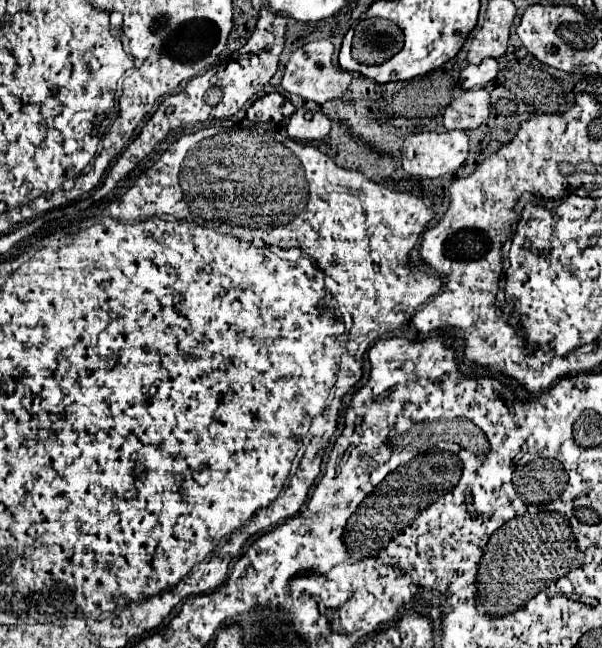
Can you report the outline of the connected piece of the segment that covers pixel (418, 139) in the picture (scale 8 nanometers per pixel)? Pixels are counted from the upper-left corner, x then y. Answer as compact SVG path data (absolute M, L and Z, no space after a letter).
M465 131L419 133L403 143L401 165L409 175L441 177L463 165L469 153L469 137Z

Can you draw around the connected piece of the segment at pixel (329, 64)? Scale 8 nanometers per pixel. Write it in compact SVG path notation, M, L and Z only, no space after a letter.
M313 41L303 45L301 49L297 49L287 67L285 67L285 75L283 75L283 89L289 91L291 95L299 95L307 101L315 101L315 103L325 103L331 99L341 99L351 85L353 79L353 71L345 71L345 69L337 69L333 67L333 43L331 41Z

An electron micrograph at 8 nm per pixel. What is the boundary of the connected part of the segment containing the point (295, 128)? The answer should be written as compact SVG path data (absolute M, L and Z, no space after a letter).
M295 111L289 119L289 125L287 125L287 133L299 141L323 139L329 133L329 129L331 129L331 121L321 111L315 111L313 119L305 119L303 111Z

